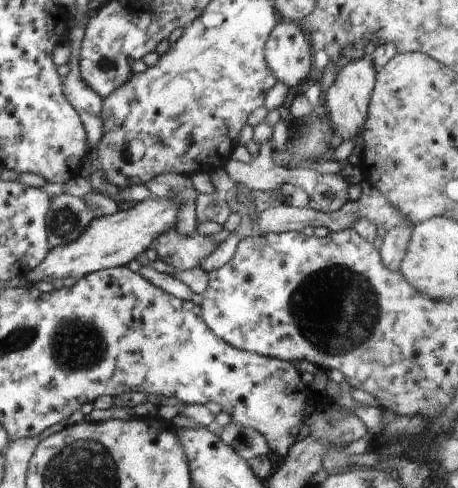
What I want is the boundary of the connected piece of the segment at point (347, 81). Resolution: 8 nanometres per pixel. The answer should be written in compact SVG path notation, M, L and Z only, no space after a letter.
M364 56L359 60L347 60L342 68L338 69L336 79L325 91L323 106L328 111L333 132L343 140L354 140L362 134L366 120L372 91L376 82L377 70L372 66L371 56Z

